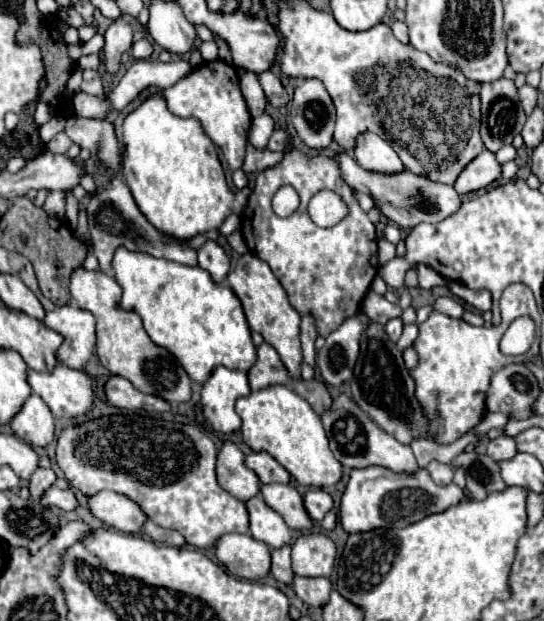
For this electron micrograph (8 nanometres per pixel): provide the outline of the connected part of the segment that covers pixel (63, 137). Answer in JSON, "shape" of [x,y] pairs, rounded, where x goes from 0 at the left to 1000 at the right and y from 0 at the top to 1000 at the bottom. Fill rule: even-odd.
{"shape":[[[108,213],[108,216],[86,232],[86,242],[97,245],[97,248],[123,248],[123,242],[127,242],[131,232],[134,232],[134,229],[127,225],[127,219],[123,219],[119,213]]]}

